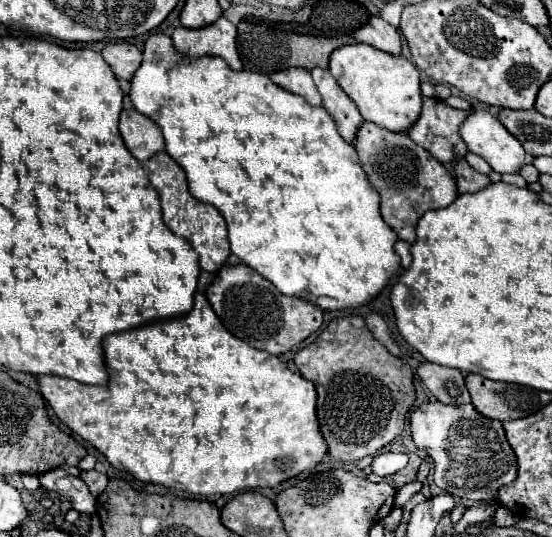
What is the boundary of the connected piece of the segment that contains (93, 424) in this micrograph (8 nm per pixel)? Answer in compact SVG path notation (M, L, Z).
M196 293L194 307L190 313L178 317L178 319L166 319L166 321L152 321L150 325L122 331L116 335L108 335L104 339L104 351L106 351L106 363L110 371L110 383L106 385L84 385L78 381L68 381L54 375L40 375L40 393L50 403L54 413L64 421L74 433L78 433L84 441L94 445L104 457L110 461L112 467L120 471L132 473L136 479L146 483L158 483L164 487L188 491L194 495L230 495L242 489L256 489L256 487L280 487L286 479L300 475L306 469L316 467L324 461L328 453L328 445L320 433L318 417L316 417L316 389L314 383L304 379L298 373L292 373L276 355L270 355L266 351L258 351L242 339L234 337L226 331L226 327L218 321L216 313L210 309L210 303L202 293Z

